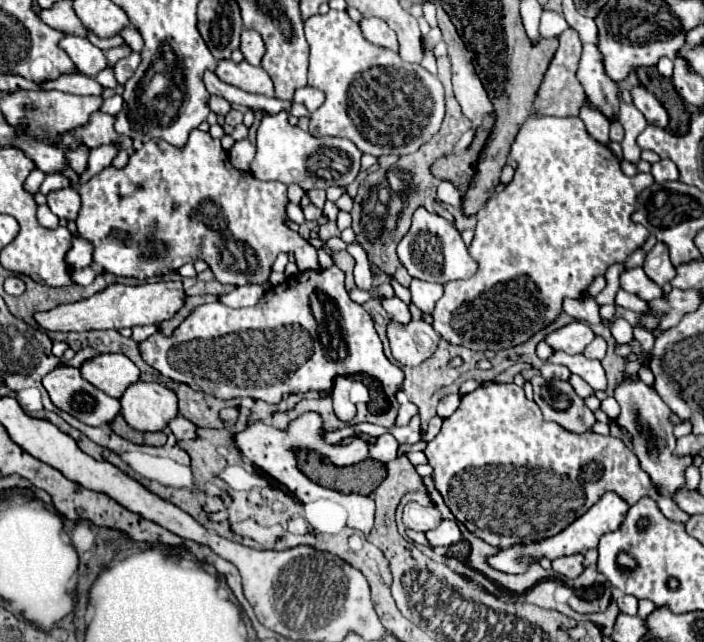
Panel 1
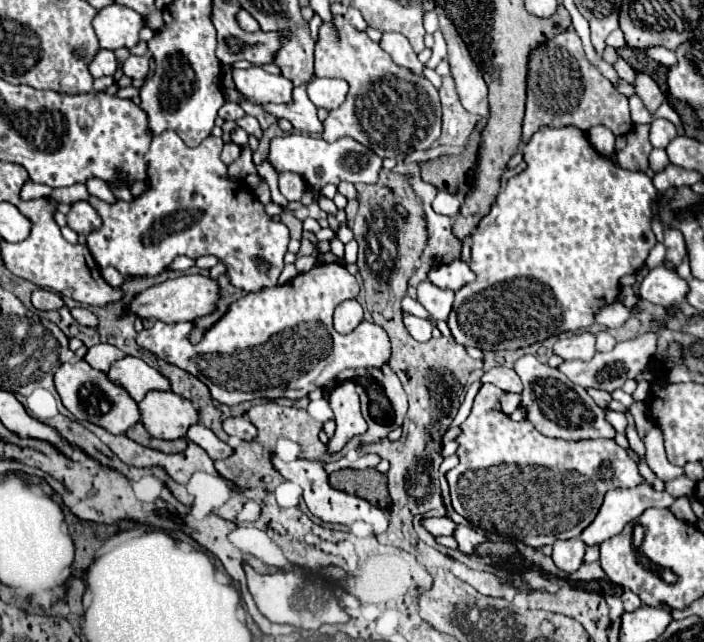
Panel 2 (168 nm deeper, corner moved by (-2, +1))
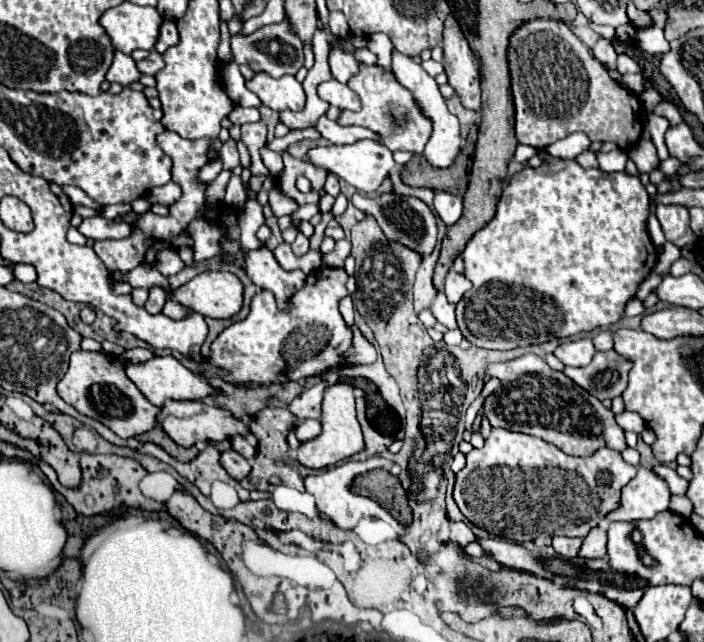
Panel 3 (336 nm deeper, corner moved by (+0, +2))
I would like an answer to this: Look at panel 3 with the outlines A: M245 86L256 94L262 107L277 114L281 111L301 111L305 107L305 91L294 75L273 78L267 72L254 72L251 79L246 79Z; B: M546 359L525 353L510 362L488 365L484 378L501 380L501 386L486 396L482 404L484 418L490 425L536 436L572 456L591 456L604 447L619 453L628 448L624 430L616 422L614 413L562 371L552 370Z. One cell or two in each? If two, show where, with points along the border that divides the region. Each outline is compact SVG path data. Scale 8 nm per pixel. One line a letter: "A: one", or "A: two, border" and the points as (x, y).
A: one
B: one

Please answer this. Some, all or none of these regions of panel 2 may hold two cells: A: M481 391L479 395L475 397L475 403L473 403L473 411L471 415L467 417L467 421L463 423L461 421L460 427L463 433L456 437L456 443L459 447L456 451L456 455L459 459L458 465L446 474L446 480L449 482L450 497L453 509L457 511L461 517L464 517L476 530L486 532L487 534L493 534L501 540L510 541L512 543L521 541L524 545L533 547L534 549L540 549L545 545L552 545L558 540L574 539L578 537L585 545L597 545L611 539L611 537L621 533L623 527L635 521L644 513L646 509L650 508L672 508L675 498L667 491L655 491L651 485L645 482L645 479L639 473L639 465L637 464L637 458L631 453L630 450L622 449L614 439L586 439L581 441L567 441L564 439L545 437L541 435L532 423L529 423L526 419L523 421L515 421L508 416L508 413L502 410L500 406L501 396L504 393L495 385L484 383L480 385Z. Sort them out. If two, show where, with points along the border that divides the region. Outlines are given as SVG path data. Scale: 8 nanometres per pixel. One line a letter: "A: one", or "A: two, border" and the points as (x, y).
A: two, border (644, 482), (634, 486), (611, 489), (603, 497), (594, 519), (578, 537)

